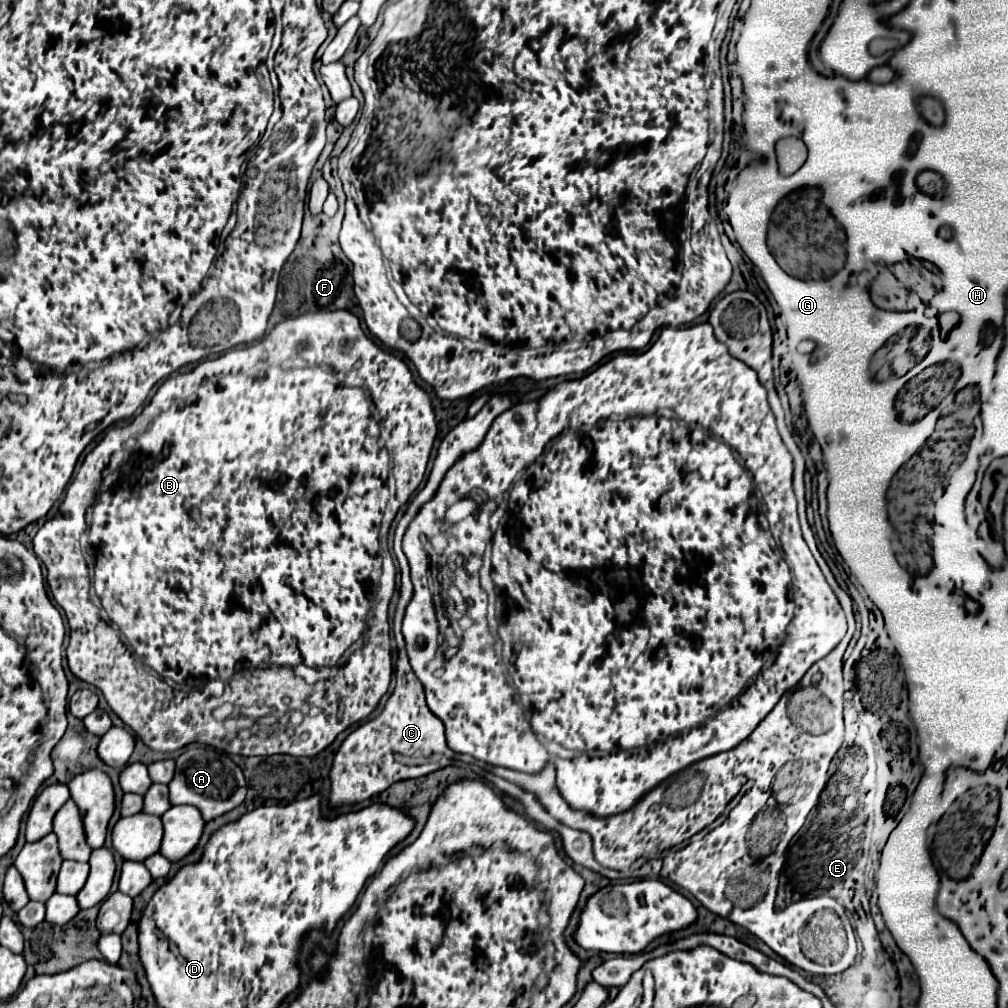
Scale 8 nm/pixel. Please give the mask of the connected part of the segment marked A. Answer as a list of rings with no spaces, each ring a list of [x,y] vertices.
[[[206,746],[188,748],[176,760],[176,774],[168,784],[168,788],[170,788],[170,802],[174,806],[178,804],[196,806],[202,812],[206,822],[240,806],[246,796],[246,782],[244,782],[242,770],[224,752],[218,752]]]

